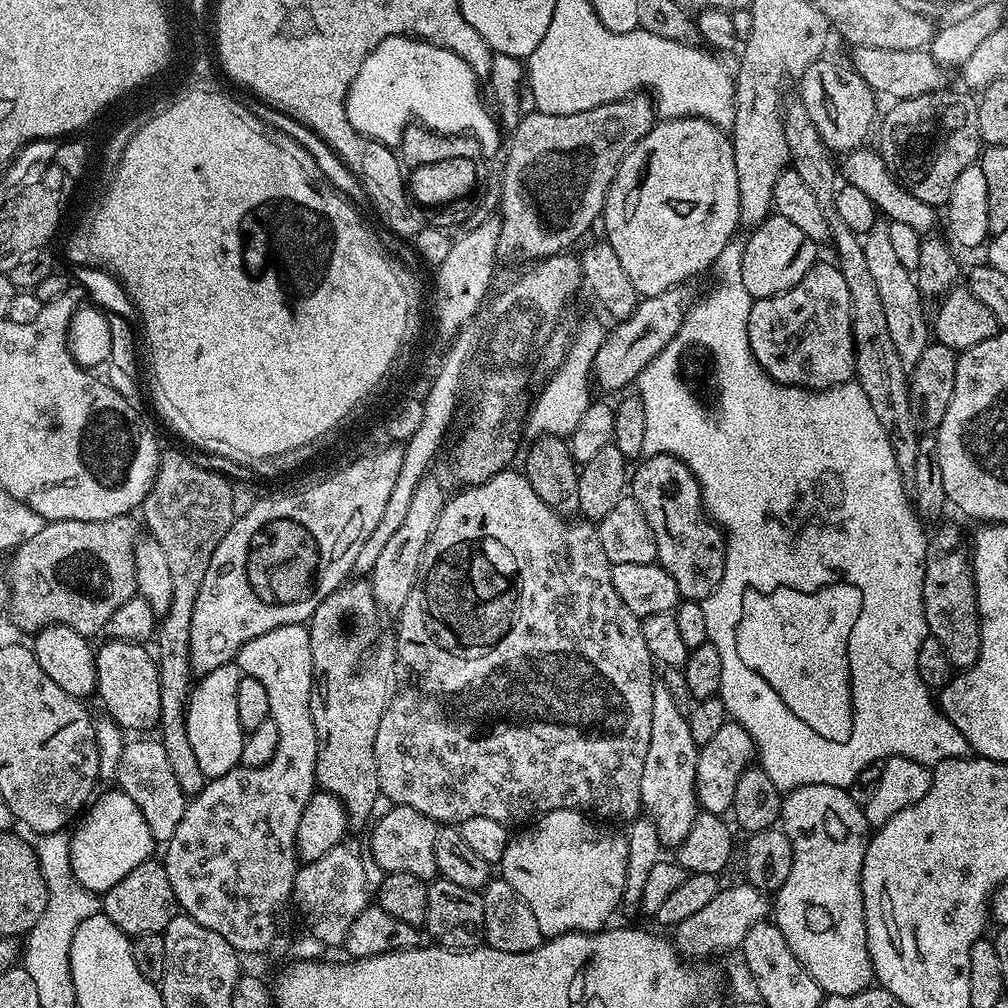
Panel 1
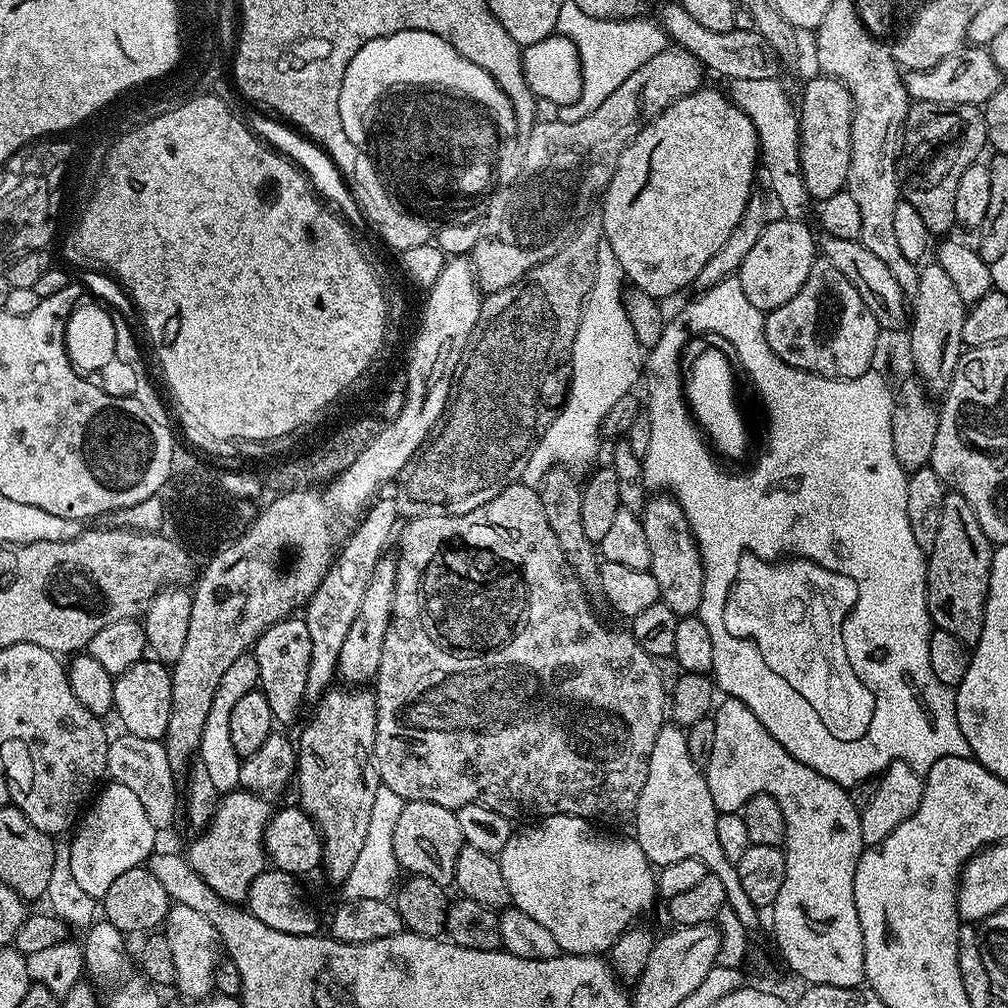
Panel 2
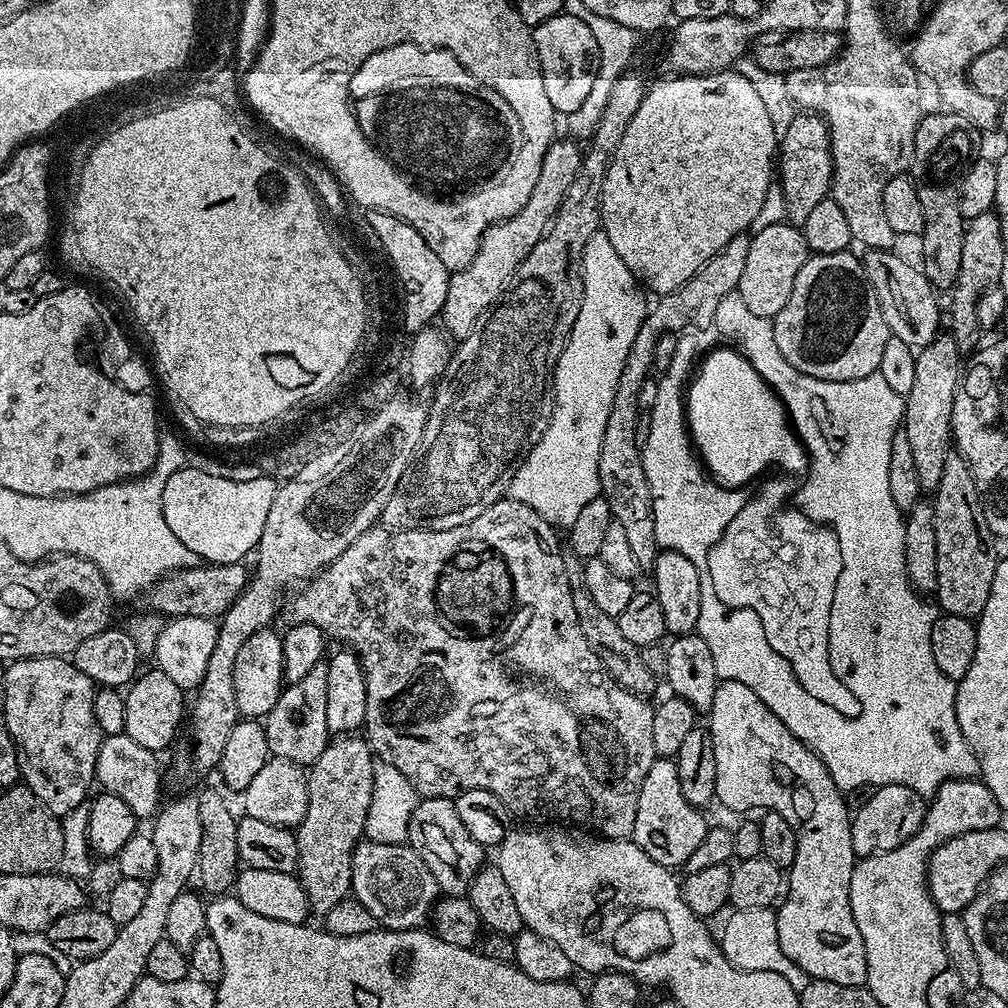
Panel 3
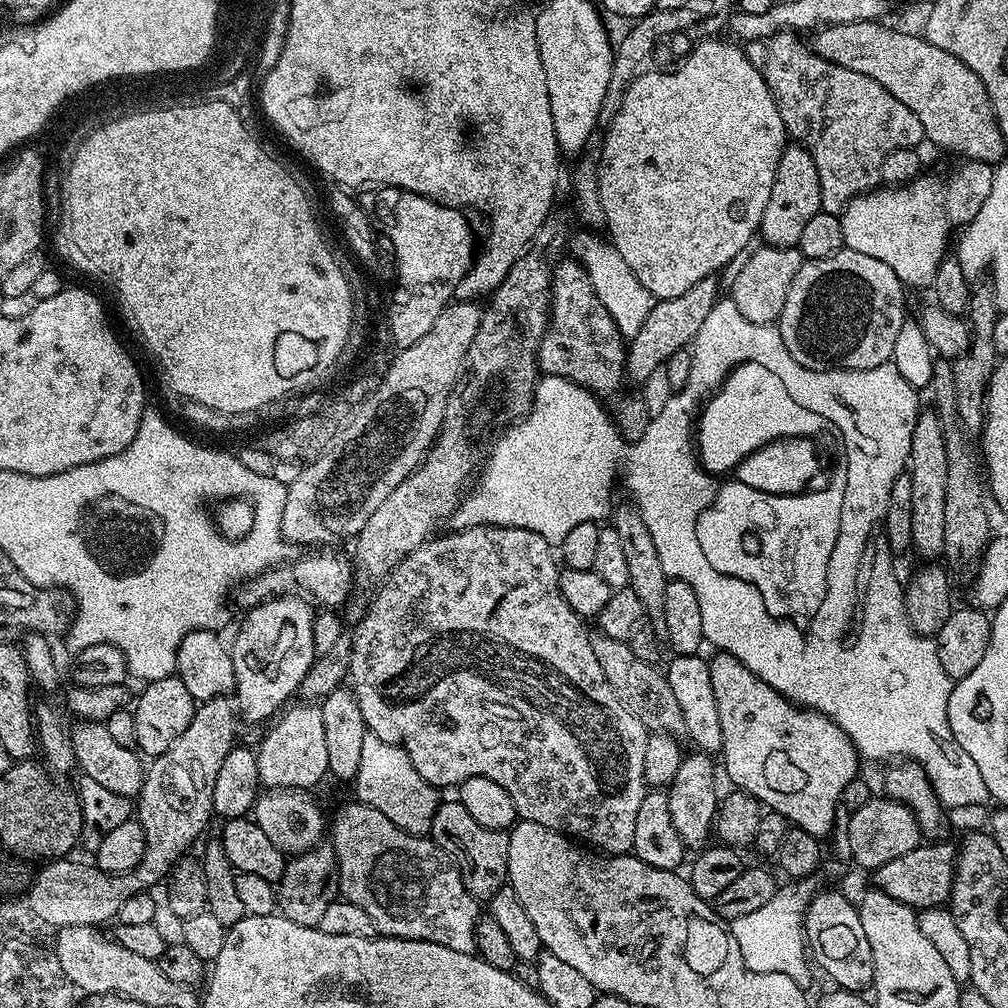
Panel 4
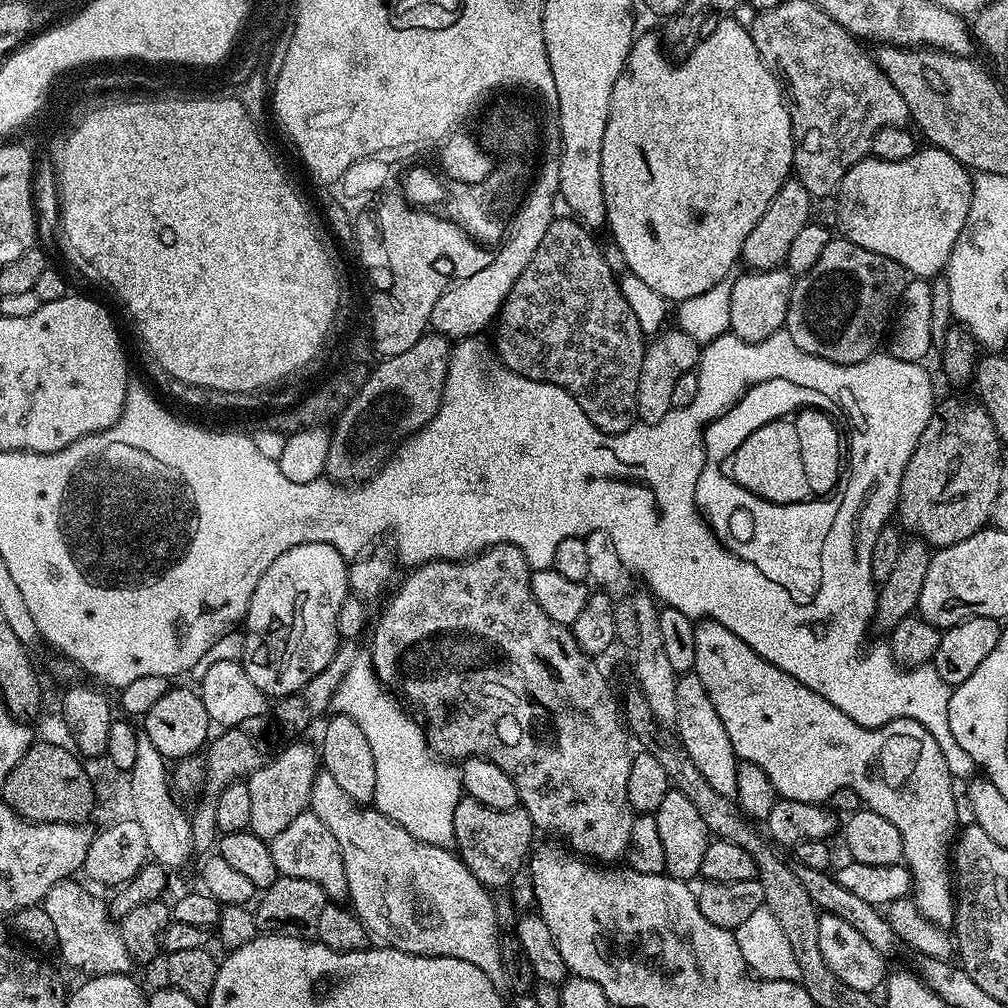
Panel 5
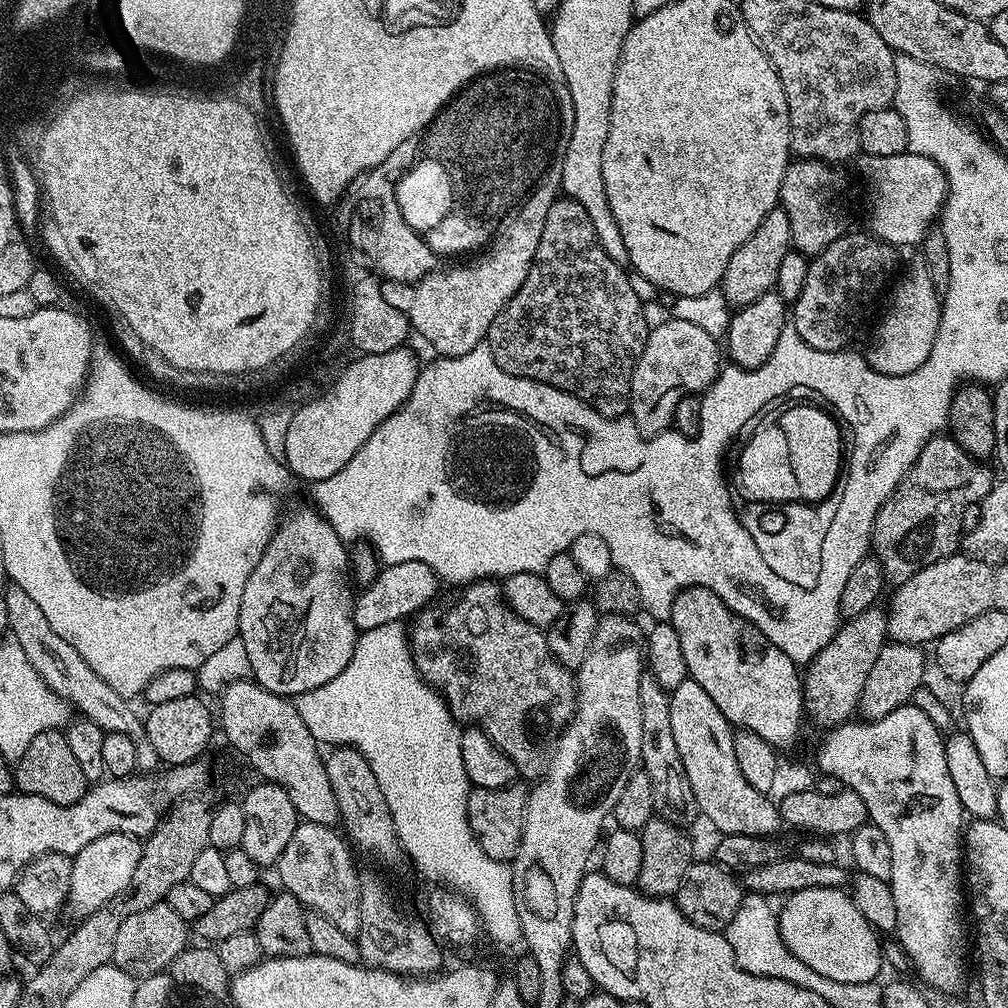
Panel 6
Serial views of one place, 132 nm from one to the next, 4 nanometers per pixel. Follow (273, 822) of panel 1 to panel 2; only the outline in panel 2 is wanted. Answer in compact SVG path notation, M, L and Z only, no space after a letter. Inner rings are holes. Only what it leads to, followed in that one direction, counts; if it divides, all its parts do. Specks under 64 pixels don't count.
M304 619L279 620L274 626L270 626L256 639L254 655L258 662L258 678L260 679L258 688L264 693L266 702L270 702L273 721L277 725L294 723L296 715L300 712L300 704L305 703L306 674L310 674L310 630L306 630ZM247 790L226 792L221 795L214 810L214 818L207 828L186 851L188 865L218 894L220 900L239 905L247 901L251 883L266 869L264 854L264 831L274 808L263 795Z

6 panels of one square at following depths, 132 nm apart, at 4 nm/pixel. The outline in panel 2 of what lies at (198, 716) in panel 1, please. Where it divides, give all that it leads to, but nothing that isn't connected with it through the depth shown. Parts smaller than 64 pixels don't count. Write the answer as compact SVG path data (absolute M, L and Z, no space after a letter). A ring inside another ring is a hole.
M245 654L234 658L230 670L222 674L222 682L218 682L218 690L214 694L214 702L210 702L210 718L206 718L206 730L202 730L202 742L198 753L199 763L206 766L210 778L219 792L235 792L240 788L241 756L236 753L230 742L230 714L234 705L242 698L242 694L253 691L259 685L258 662L255 655Z

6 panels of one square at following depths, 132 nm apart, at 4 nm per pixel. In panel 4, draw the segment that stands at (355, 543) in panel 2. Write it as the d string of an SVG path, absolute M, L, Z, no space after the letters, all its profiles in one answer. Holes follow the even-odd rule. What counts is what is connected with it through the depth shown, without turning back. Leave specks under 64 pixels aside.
M312 702L299 703L285 707L275 717L271 725L273 728L265 734L260 748L255 749L260 783L265 789L312 790L323 776L329 775L326 762L326 729L322 727L320 709Z

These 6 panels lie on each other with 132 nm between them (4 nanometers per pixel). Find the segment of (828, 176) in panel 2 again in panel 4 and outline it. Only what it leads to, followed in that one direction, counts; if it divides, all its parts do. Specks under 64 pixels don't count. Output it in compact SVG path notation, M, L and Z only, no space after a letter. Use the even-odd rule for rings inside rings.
M789 143L784 149L782 158L778 158L774 186L770 186L770 199L766 202L766 210L762 210L759 234L763 243L770 248L797 247L806 222L810 222L810 218L814 218L814 214L818 214L822 210L821 198L818 166L814 166L814 158L810 158L810 154L801 144Z

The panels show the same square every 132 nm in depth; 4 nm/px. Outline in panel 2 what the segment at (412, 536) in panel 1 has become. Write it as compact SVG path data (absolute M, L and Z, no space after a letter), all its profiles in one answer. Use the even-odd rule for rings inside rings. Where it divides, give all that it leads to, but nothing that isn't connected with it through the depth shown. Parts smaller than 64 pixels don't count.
M385 554L378 558L378 562L374 566L370 586L366 586L366 594L362 594L362 602L358 605L358 614L354 614L354 622L346 634L342 654L338 654L336 671L339 679L345 685L364 686L375 681L378 666L382 662L382 642L386 642L386 626L392 617L395 589L396 556Z

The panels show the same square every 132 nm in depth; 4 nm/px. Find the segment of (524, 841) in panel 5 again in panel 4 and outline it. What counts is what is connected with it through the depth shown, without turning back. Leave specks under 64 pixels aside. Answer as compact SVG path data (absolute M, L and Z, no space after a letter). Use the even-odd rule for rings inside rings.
M452 798L445 804L444 801L437 803L436 812L432 815L430 839L433 844L444 849L449 857L463 865L460 868L462 882L478 902L487 902L491 896L498 894L500 888L508 884L508 832L474 822L474 818L466 811L466 806L460 804L459 799Z

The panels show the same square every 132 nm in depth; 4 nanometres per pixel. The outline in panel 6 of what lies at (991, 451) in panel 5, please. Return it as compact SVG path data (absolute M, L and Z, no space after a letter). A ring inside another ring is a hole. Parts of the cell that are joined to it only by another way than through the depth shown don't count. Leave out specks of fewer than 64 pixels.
M941 434L932 437L926 442L922 454L917 458L912 469L907 472L900 484L890 494L890 498L880 507L878 514L874 518L872 527L871 551L876 557L876 561L882 566L885 581L893 585L906 582L918 574L926 566L938 562L947 556L957 555L959 546L962 544L962 532L960 527L964 524L964 515L968 512L968 507L979 505L981 500L990 494L994 477L988 469L987 463L981 462L976 457L971 456L958 442L952 439L951 435Z

